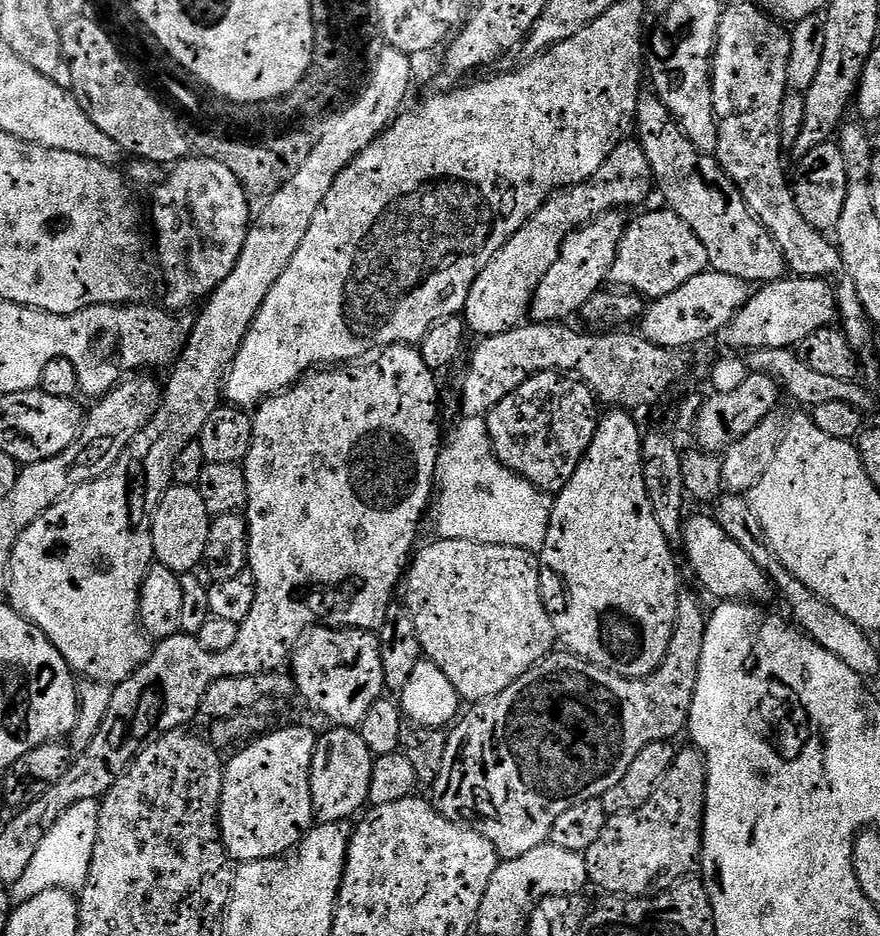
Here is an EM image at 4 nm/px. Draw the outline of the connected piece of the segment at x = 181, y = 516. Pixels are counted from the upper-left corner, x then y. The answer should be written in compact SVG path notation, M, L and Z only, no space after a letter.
M169 487L152 512L152 555L155 563L162 565L163 568L183 574L201 567L213 517L208 515L206 502L199 487L176 487Z

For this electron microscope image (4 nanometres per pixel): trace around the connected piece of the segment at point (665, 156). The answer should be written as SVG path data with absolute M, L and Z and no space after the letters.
M658 98L641 99L634 117L635 123L640 123L639 143L644 145L644 152L652 163L652 174L657 181L664 183L664 196L668 199L667 207L698 234L702 246L708 251L708 262L713 272L721 272L727 276L733 276L745 282L760 280L759 282L771 282L782 280L786 276L786 256L776 245L776 240L764 227L752 216L752 211L746 206L743 196L735 190L727 192L724 189L726 177L719 163L712 158L702 158L701 153L696 151L683 132L676 127L673 119L669 116L666 106Z

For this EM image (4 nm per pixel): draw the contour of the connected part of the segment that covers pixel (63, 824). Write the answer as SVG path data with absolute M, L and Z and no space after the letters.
M83 800L71 804L66 814L62 814L62 818L50 826L38 850L34 850L34 858L30 858L30 866L26 866L26 874L18 885L21 897L31 898L55 888L83 888L90 874L90 862L94 858L99 821L100 806L97 801Z

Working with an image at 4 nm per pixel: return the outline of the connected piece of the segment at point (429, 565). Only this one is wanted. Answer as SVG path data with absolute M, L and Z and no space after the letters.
M437 540L437 544L421 547L415 553L406 572L408 604L416 608L414 619L418 642L423 655L446 674L461 701L488 702L509 686L508 647L522 643L524 636L528 636L529 646L540 648L548 636L547 630L536 621L544 612L544 600L540 597L542 568L533 553L521 548L498 548L465 540Z

